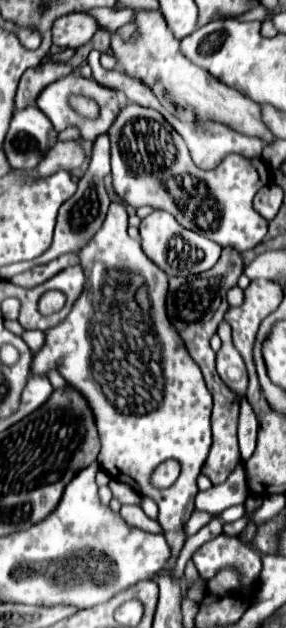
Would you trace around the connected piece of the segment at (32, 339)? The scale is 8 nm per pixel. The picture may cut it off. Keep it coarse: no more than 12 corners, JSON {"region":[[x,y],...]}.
{"region":[[28,330],[22,340],[32,352],[44,346],[46,336],[40,330]]}

